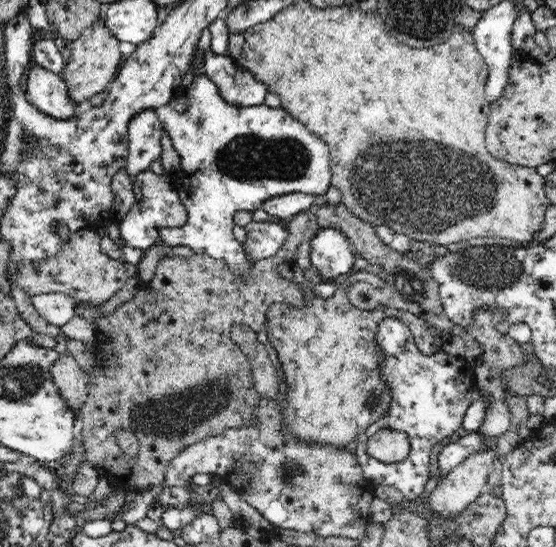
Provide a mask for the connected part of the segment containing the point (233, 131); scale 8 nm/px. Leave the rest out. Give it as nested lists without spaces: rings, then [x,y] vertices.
[[[204,74],[176,93],[169,104],[156,108],[156,113],[163,130],[171,137],[173,148],[179,153],[181,174],[189,178],[189,190],[178,191],[179,199],[186,207],[188,222],[177,228],[163,229],[160,240],[170,248],[189,246],[193,253],[224,260],[238,276],[249,276],[253,263],[249,262],[244,246],[233,234],[233,218],[237,212],[260,210],[267,200],[293,192],[320,196],[332,185],[331,153],[321,137],[309,132],[281,107],[271,108],[265,103],[240,107],[225,101],[217,85]]]

